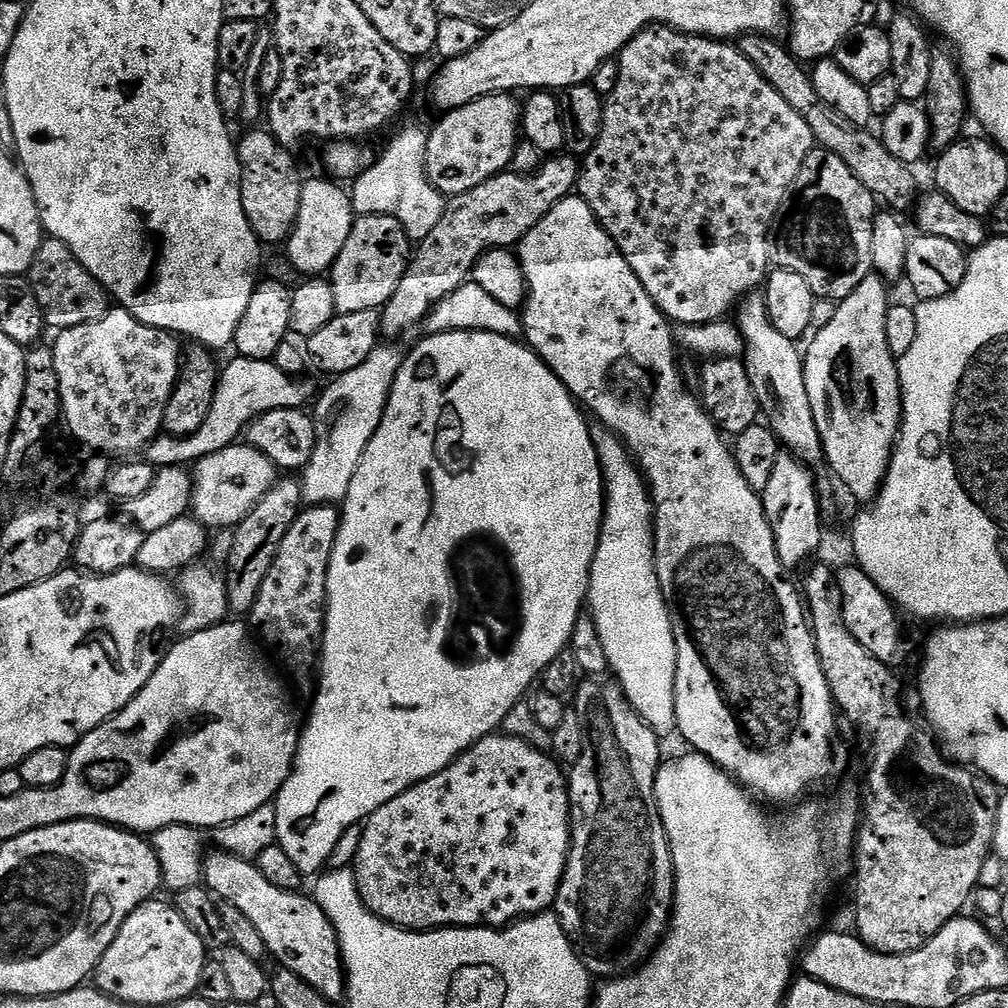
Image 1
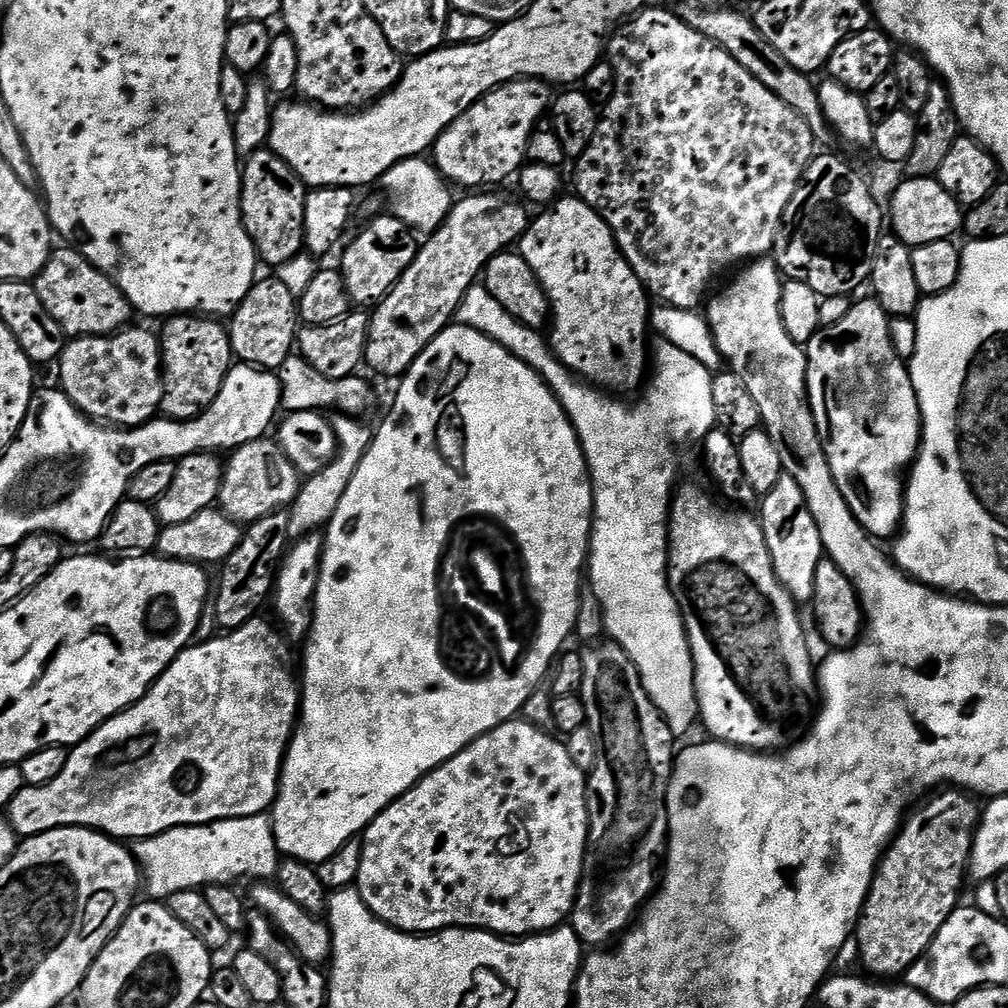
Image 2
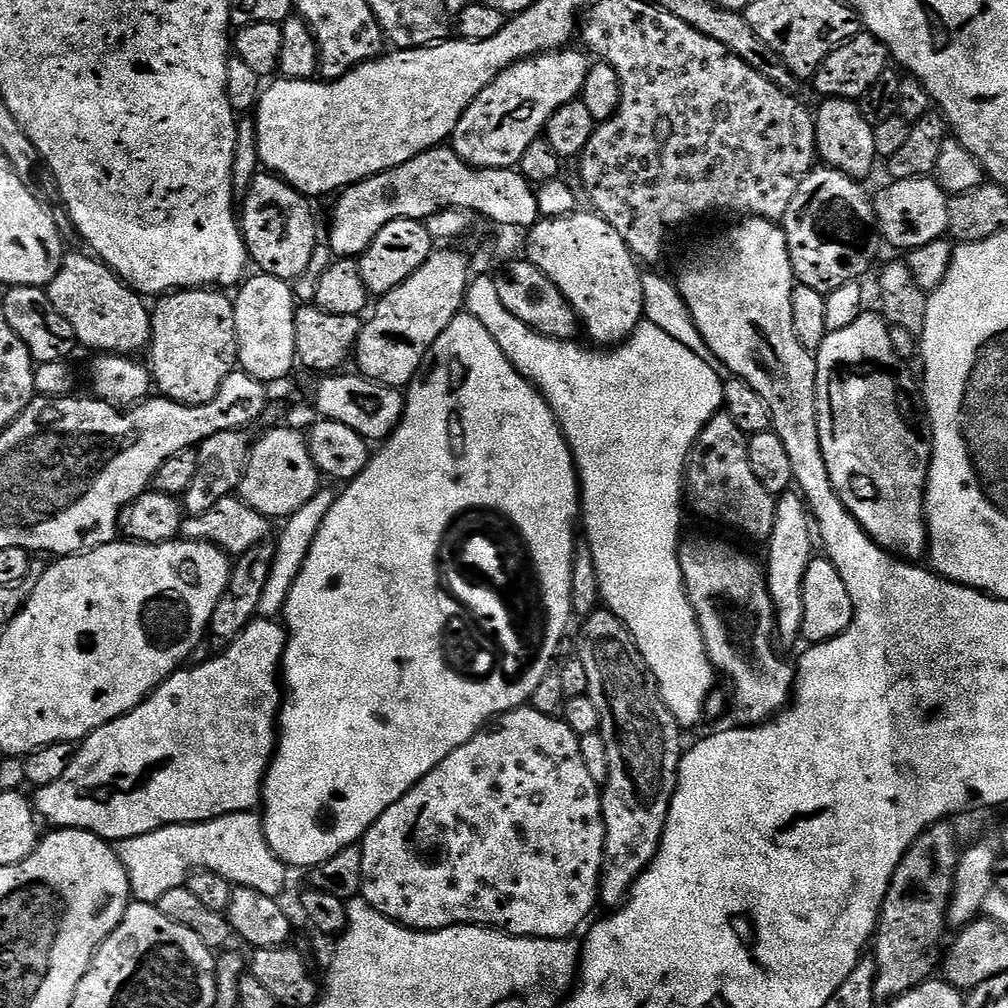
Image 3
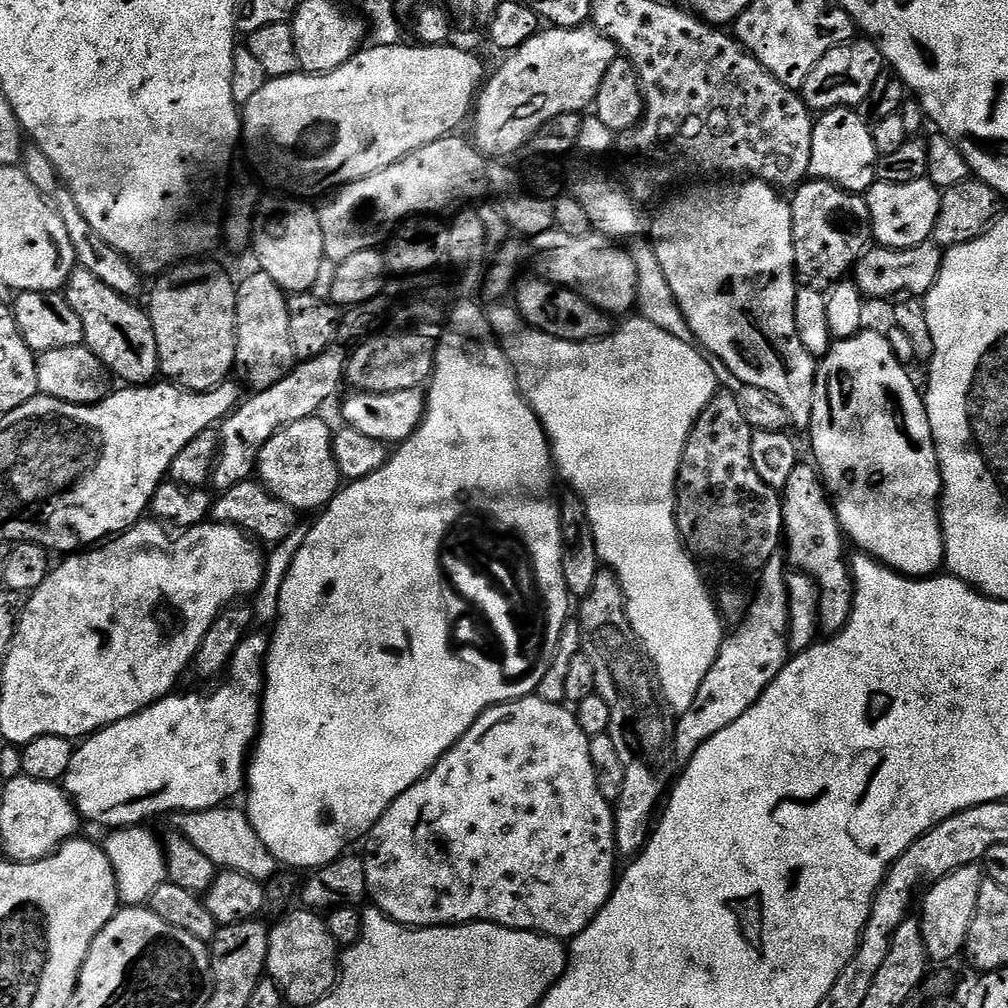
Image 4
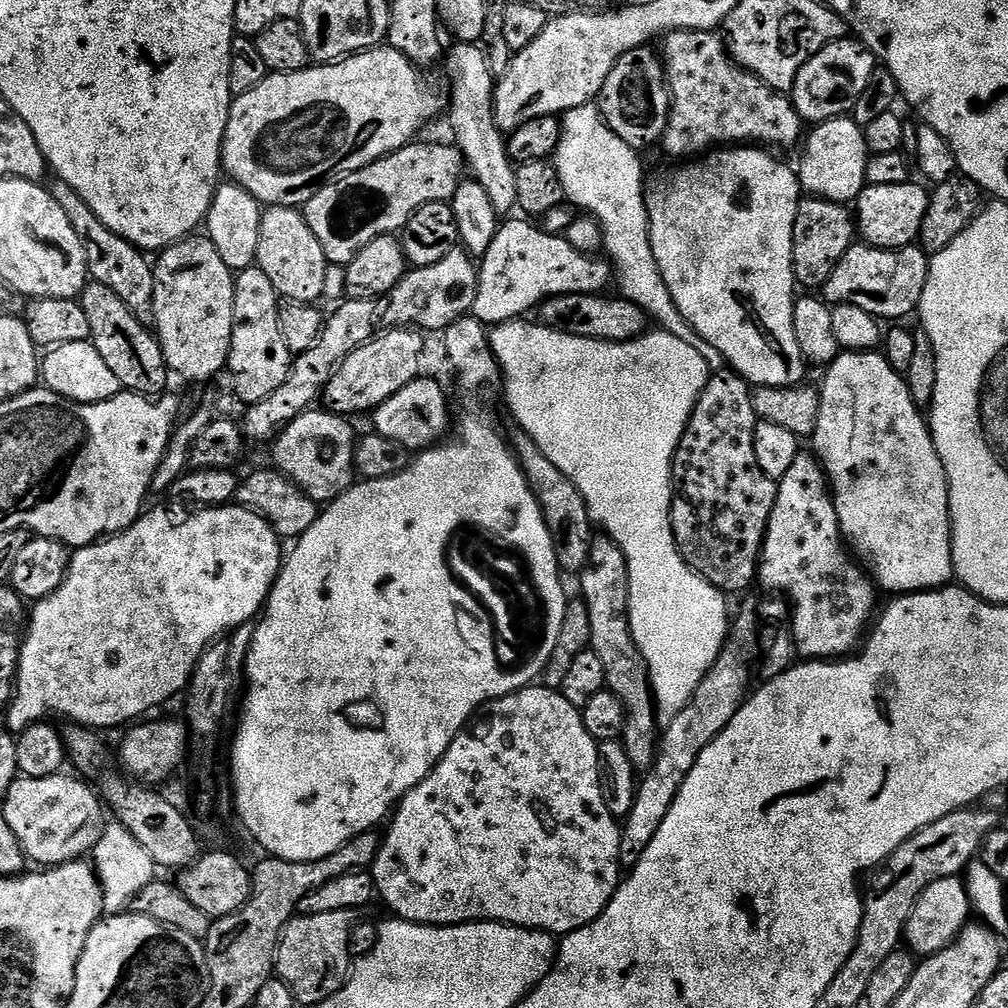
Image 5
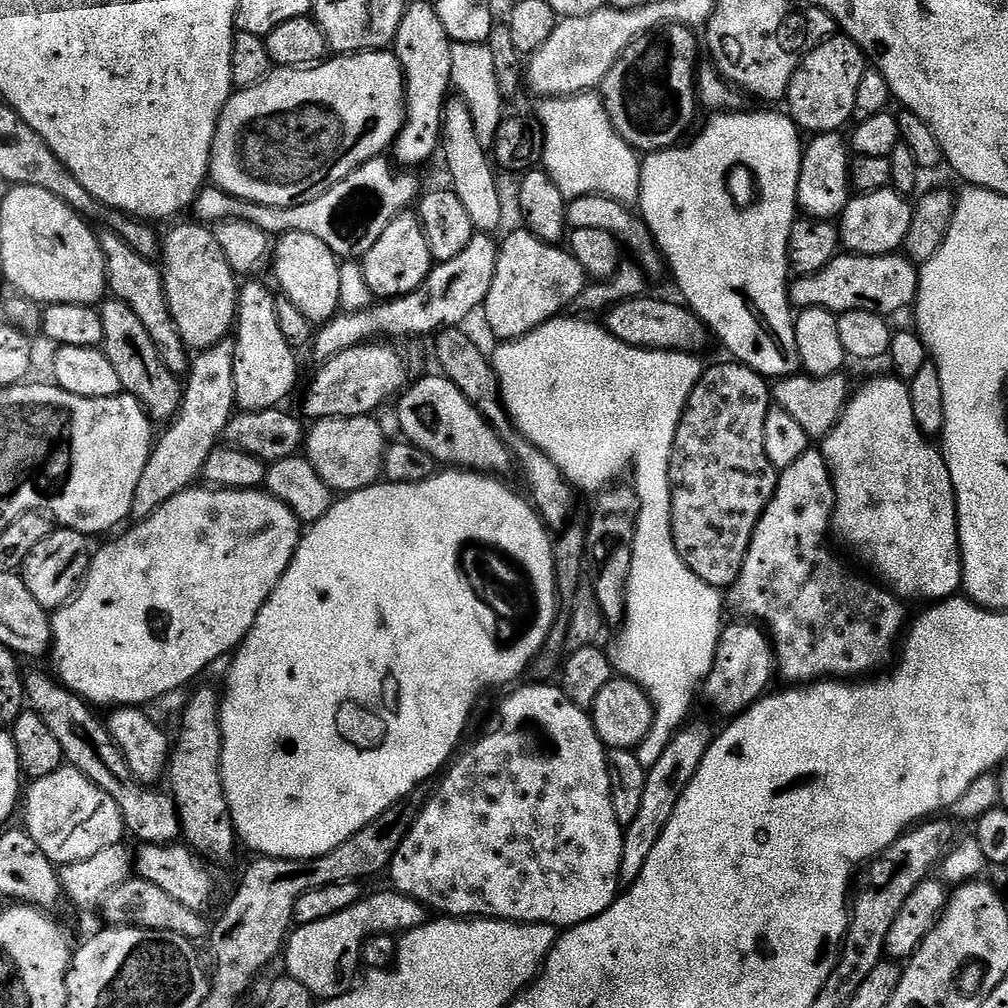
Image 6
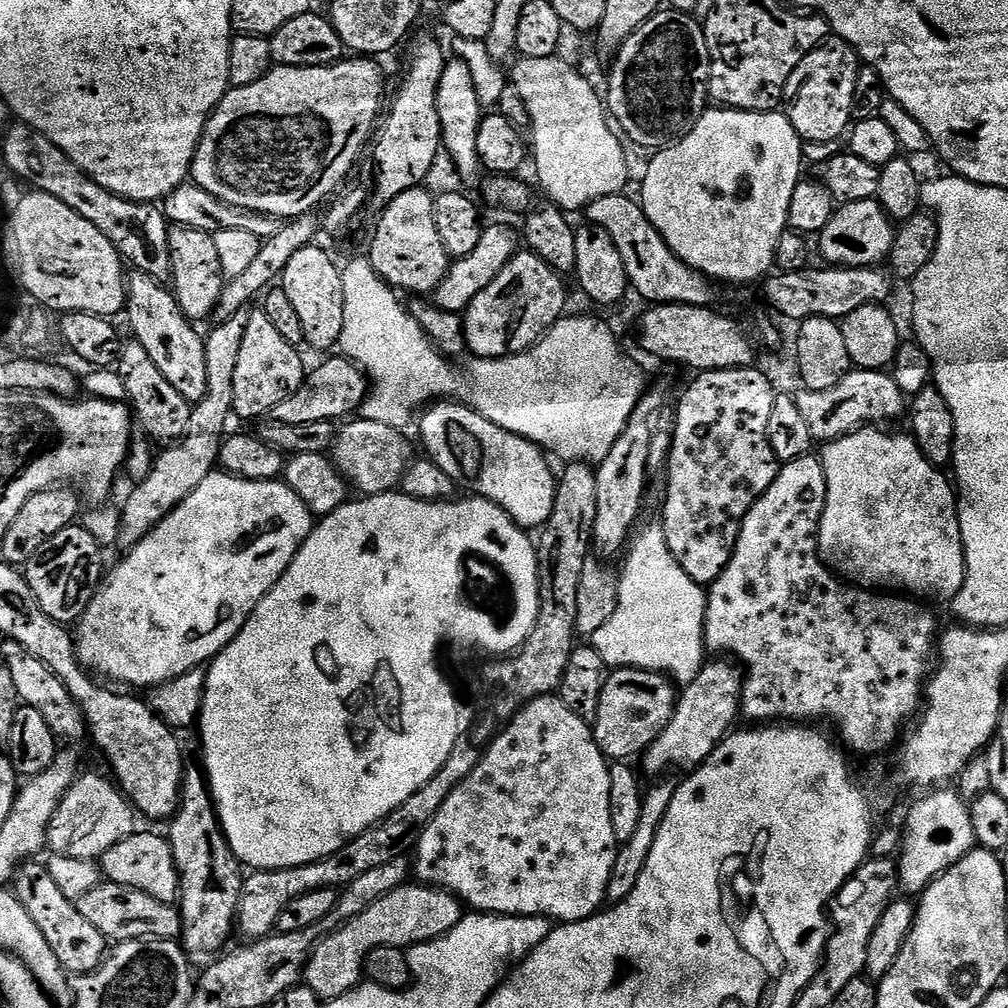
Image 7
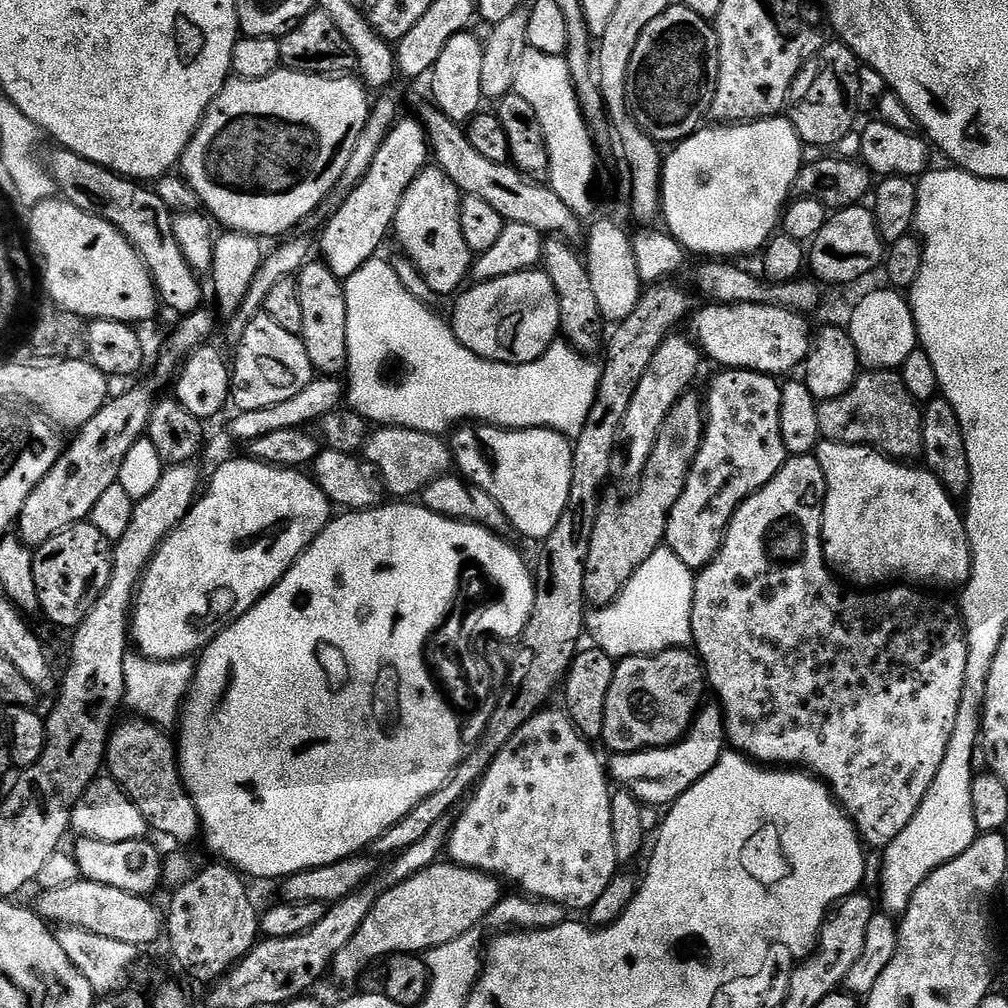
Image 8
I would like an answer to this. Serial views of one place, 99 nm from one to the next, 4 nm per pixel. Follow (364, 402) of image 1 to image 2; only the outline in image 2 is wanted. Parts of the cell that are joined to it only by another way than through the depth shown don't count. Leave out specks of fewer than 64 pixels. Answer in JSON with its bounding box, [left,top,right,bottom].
[287,414,373,538]

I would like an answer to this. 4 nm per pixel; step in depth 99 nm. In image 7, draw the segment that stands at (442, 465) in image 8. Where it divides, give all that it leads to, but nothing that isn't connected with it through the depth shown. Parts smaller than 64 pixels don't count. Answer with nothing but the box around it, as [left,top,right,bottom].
[334,418,414,496]

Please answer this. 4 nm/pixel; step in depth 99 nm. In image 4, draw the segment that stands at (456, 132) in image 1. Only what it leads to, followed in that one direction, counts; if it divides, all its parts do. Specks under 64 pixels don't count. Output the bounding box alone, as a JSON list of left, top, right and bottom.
[471,26,618,158]

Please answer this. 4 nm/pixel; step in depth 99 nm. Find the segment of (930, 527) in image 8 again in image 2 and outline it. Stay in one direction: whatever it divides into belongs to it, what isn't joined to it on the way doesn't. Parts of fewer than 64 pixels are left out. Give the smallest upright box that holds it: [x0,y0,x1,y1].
[806,298,922,538]

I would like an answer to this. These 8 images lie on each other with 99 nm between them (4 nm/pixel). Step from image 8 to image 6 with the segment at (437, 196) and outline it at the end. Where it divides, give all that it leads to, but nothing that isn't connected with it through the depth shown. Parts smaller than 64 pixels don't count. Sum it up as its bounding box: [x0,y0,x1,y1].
[362,210,434,302]

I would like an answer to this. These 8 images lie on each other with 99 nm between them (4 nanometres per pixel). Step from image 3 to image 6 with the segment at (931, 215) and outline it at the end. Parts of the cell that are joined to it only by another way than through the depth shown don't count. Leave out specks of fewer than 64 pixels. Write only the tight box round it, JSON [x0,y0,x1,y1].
[838,187,912,256]

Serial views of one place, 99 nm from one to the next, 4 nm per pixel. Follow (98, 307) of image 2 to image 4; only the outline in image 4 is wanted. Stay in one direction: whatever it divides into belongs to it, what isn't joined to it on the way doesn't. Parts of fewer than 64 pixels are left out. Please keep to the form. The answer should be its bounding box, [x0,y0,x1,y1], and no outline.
[62,267,160,386]

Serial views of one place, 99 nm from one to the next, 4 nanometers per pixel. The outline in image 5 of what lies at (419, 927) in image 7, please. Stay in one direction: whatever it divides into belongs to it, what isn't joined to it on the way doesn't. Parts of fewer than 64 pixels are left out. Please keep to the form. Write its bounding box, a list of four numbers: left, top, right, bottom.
[274,910,357,1006]

